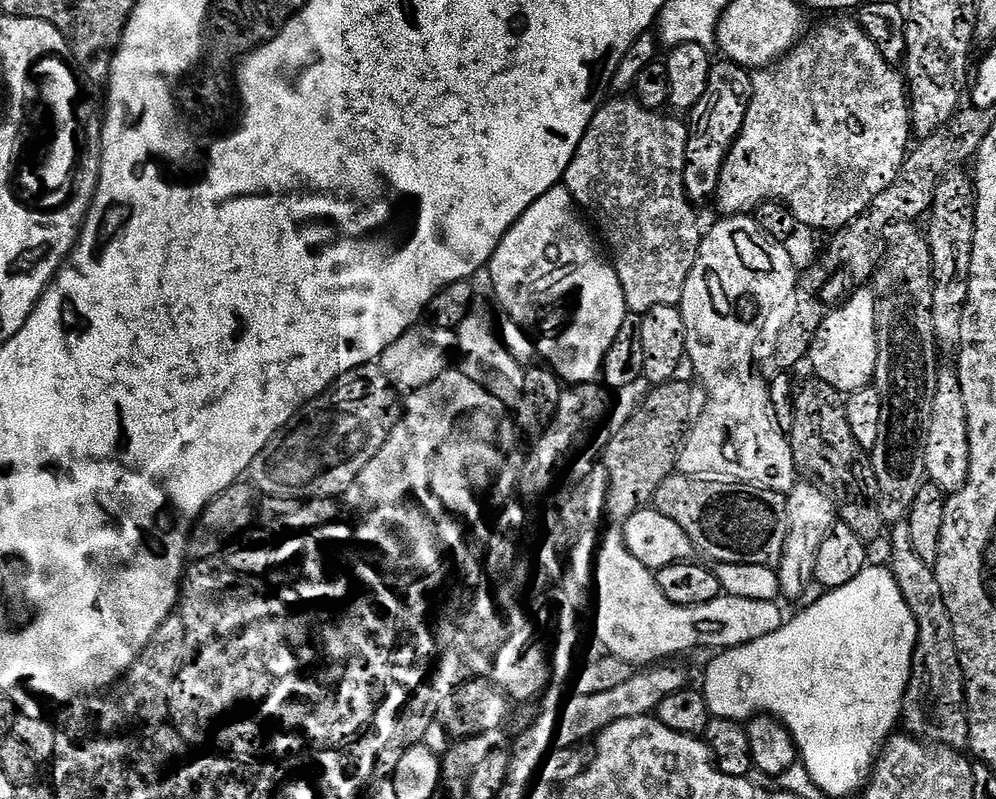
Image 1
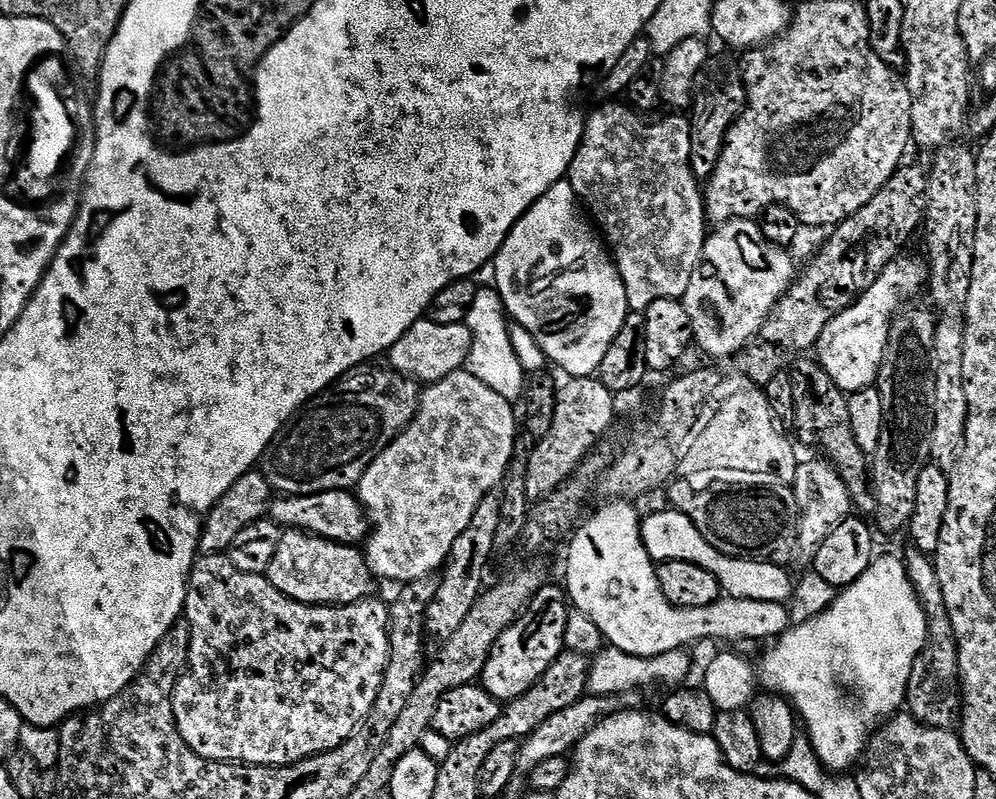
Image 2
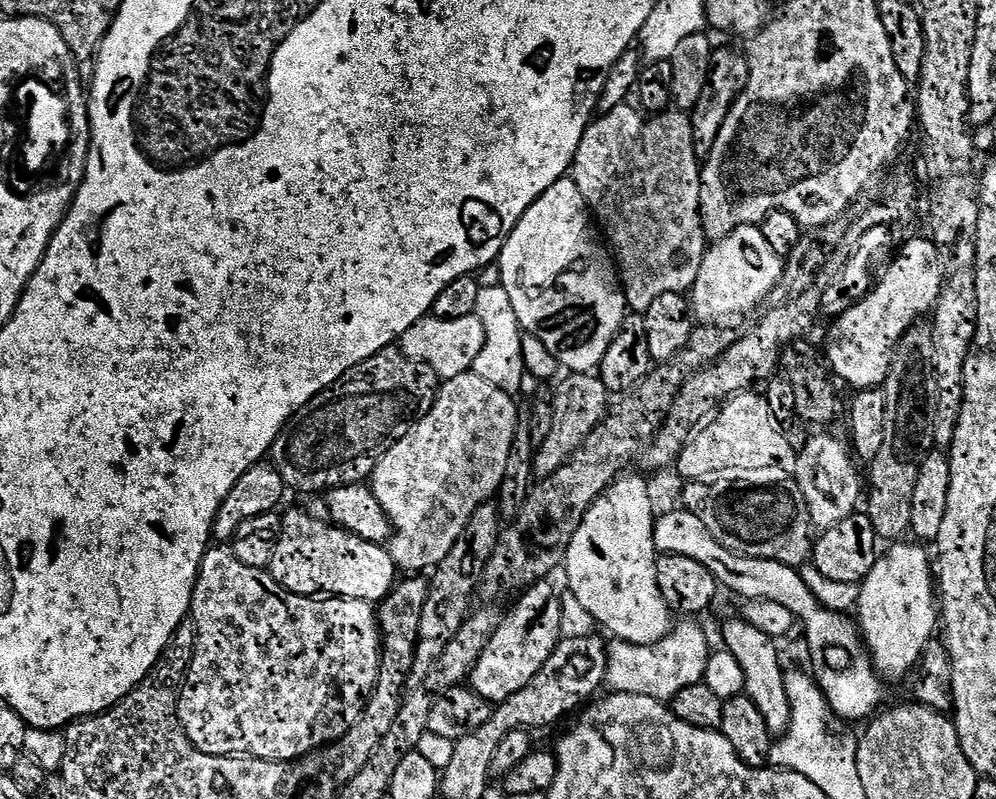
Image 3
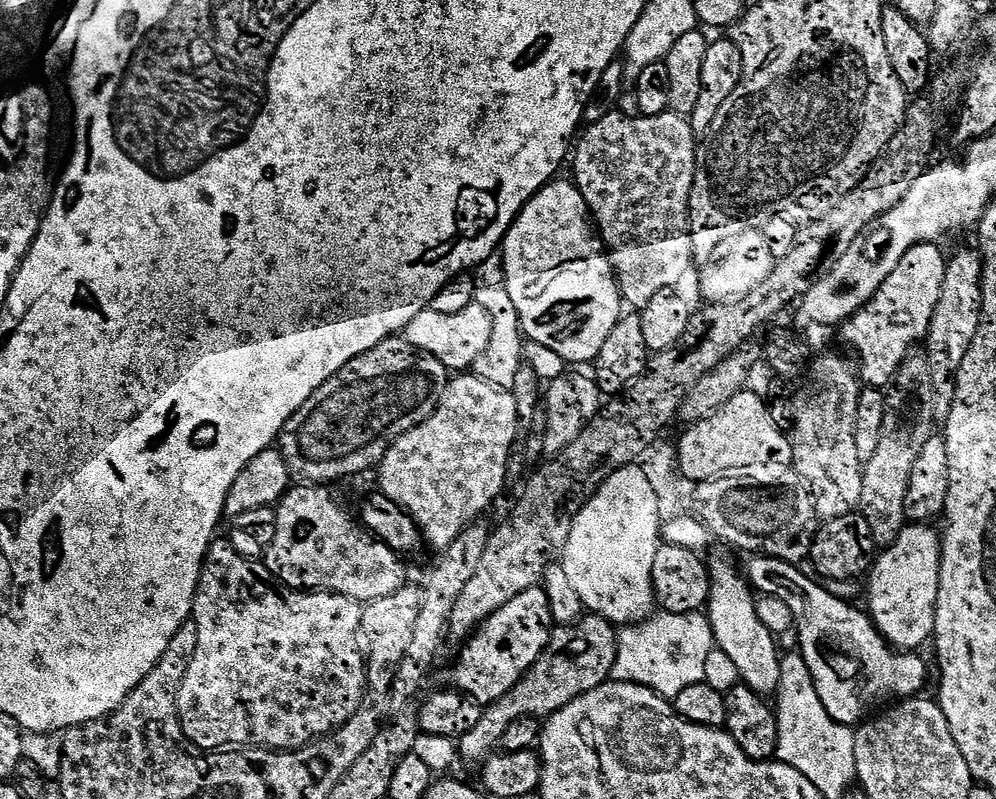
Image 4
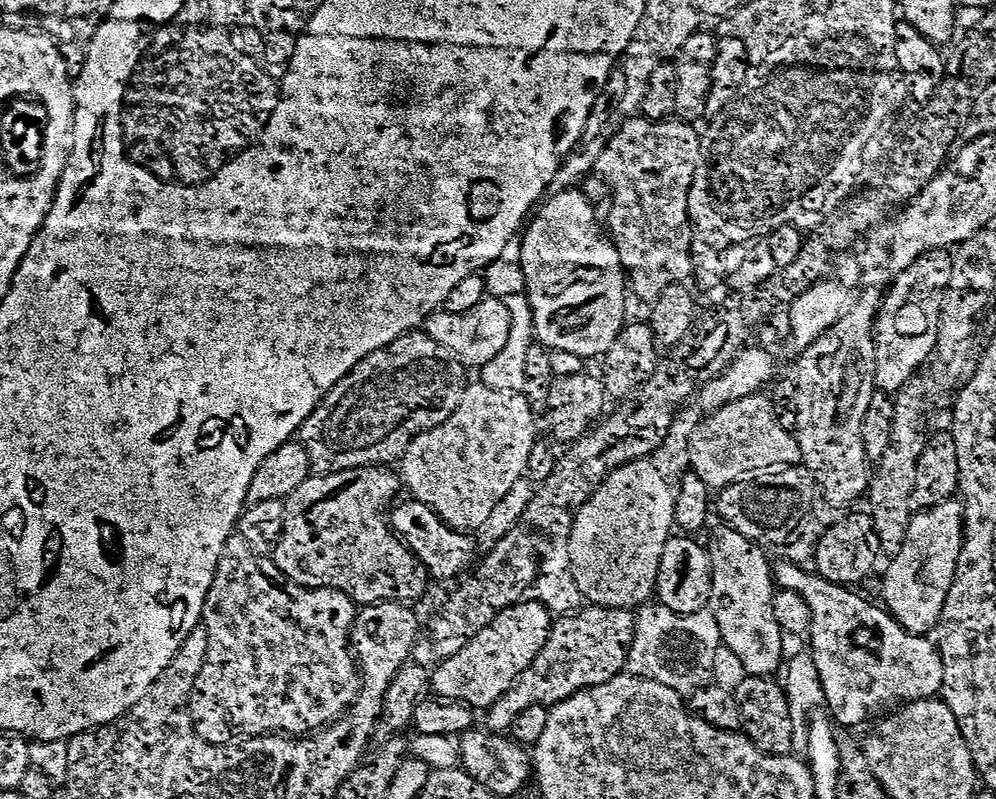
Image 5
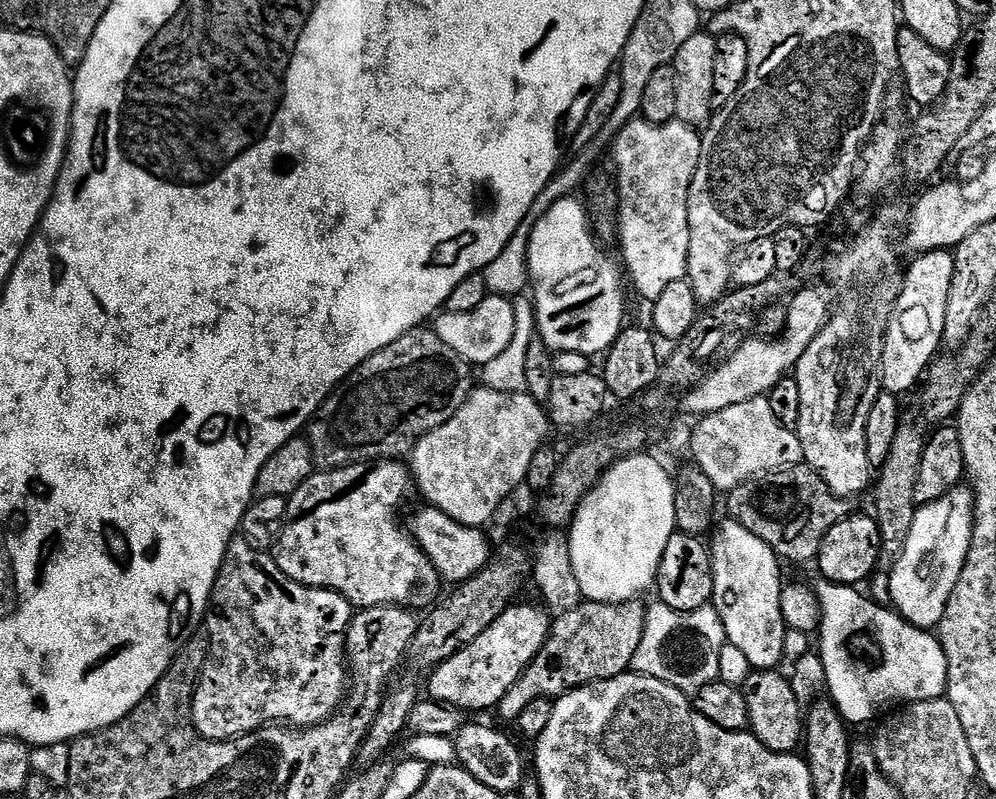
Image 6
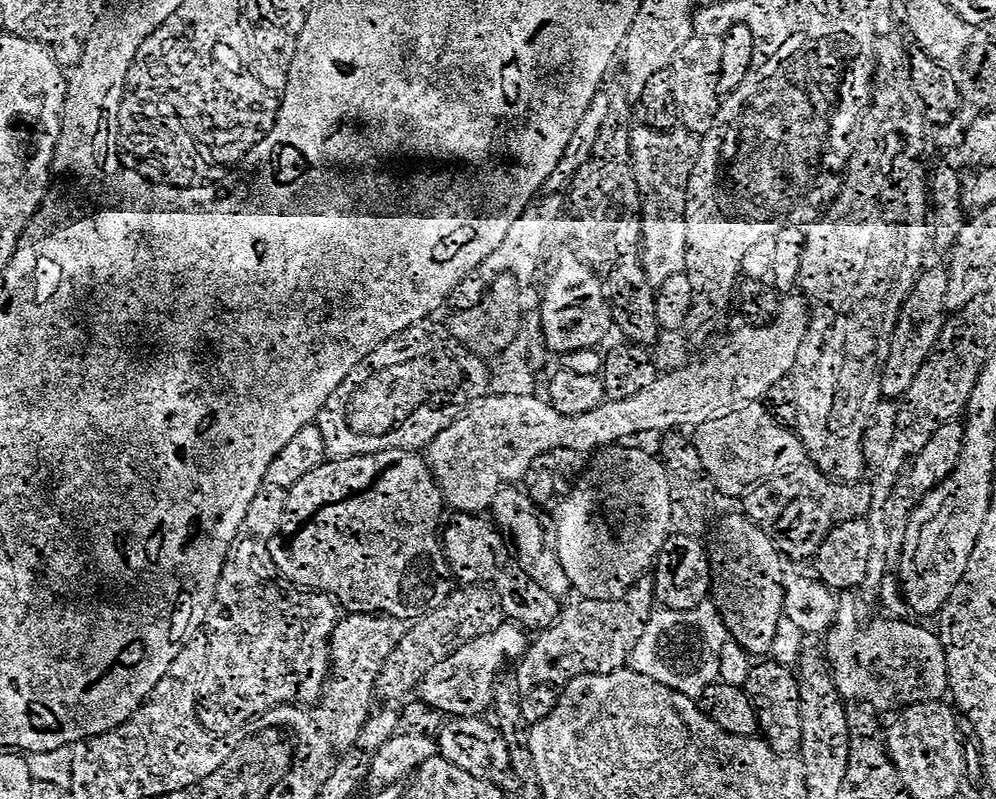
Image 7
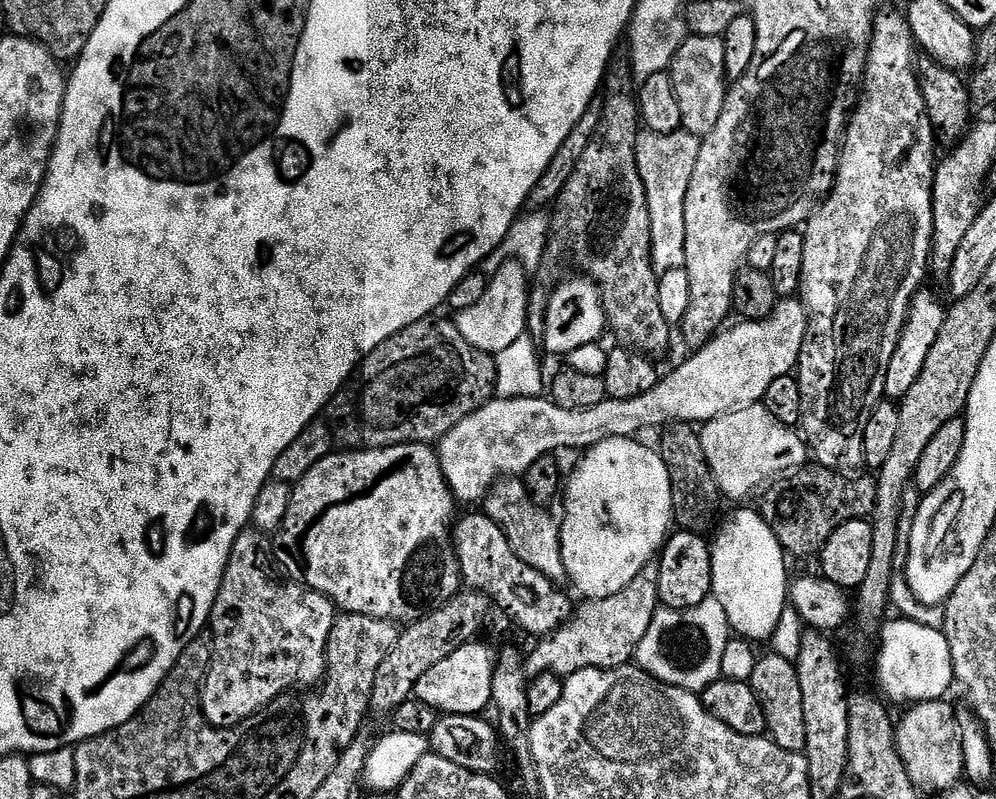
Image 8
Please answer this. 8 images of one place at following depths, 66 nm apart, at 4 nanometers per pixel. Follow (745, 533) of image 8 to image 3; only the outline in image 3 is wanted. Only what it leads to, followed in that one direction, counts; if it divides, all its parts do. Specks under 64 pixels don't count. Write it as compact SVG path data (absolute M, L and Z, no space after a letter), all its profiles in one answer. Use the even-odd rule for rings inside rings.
M743 618L730 621L724 628L723 647L738 658L738 666L744 671L744 694L758 707L772 735L781 736L789 726L791 712L784 685L785 669L780 668L780 652L776 646L775 639L755 629Z

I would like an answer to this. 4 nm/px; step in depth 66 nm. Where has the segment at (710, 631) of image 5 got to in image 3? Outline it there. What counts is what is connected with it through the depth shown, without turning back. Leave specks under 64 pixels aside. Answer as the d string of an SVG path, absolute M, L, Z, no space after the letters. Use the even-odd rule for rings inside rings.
M677 623L666 638L653 644L628 644L624 640L616 640L608 650L604 684L609 693L646 694L646 698L671 702L678 694L678 690L686 690L686 686L694 686L703 681L709 655L707 634L696 624Z

